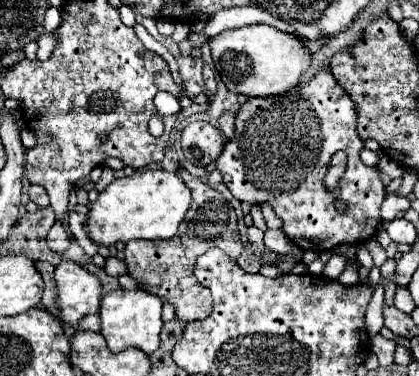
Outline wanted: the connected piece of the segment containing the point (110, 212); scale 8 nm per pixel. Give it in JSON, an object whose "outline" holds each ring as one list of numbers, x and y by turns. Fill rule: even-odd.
{"outline":[[141,170,131,176,115,178,95,202,89,202,85,230,99,246,111,248,115,242,129,240,167,240,177,234,177,228,191,206,191,192,175,172]]}

